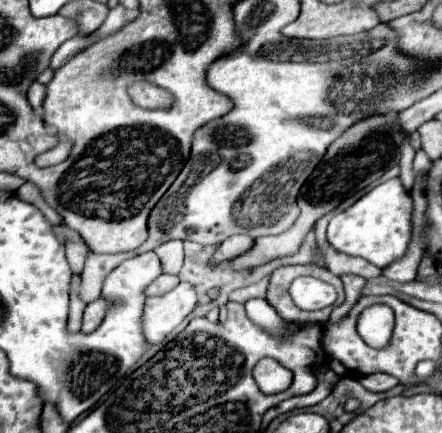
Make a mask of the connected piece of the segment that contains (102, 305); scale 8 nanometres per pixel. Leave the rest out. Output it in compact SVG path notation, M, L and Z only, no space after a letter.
M102 298L94 300L92 304L88 304L88 306L86 306L86 312L84 312L84 316L82 316L82 328L80 328L80 332L84 332L84 334L94 332L94 330L100 326L100 322L102 322L102 318L104 318L104 314L106 314L106 306L108 306L108 304L106 304Z

